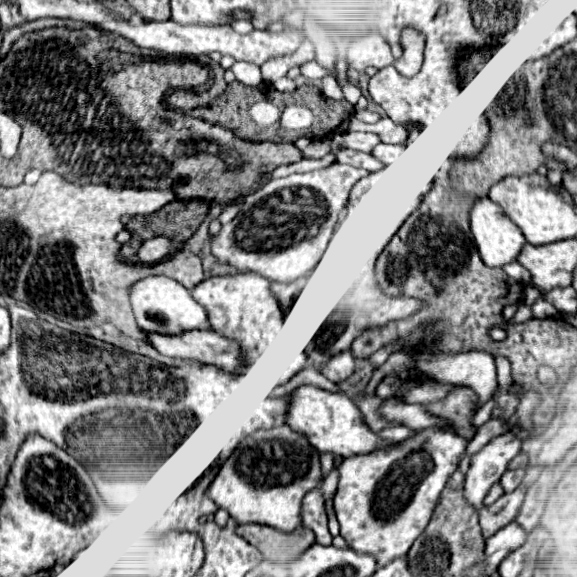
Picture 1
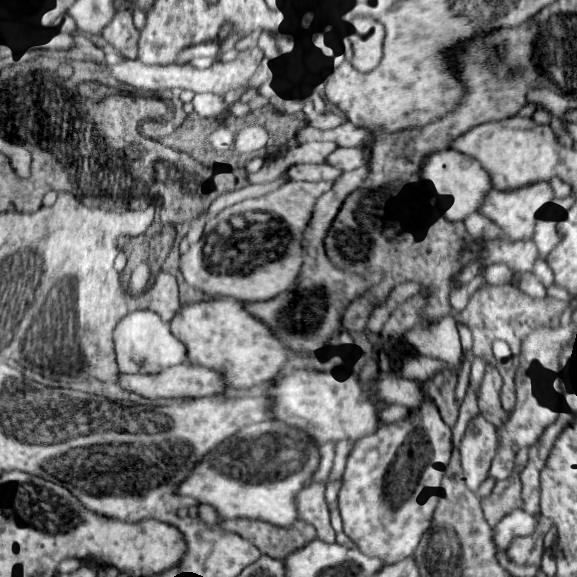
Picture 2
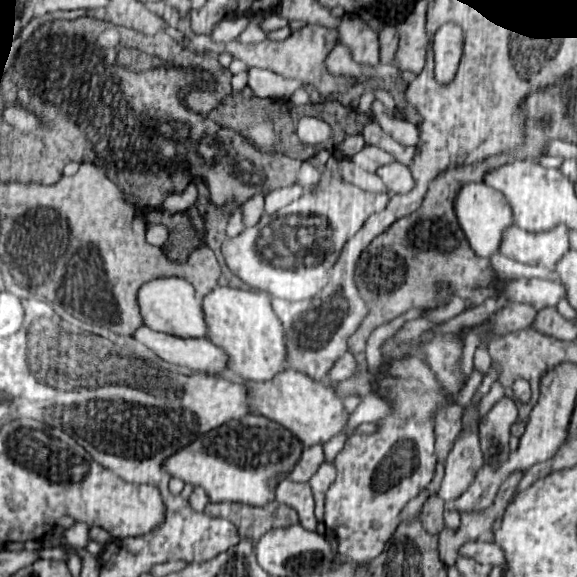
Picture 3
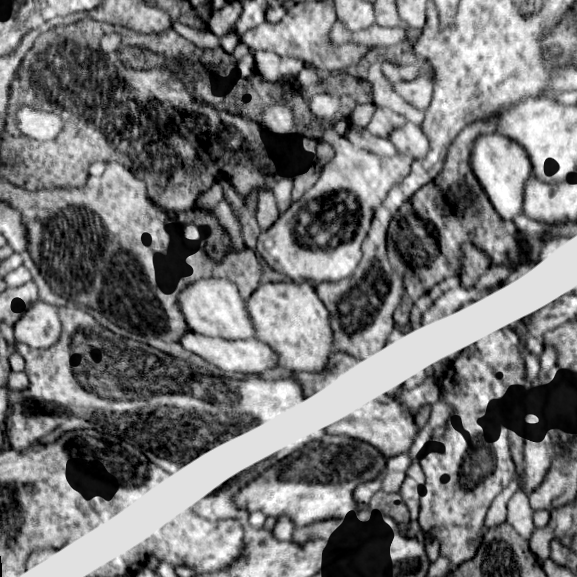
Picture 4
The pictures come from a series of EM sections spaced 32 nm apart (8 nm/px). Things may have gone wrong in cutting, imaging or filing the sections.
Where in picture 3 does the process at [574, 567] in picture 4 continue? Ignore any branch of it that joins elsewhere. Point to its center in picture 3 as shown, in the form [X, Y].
[478, 575]

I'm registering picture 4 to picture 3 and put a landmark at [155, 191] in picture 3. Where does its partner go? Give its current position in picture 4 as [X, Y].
[184, 191]

